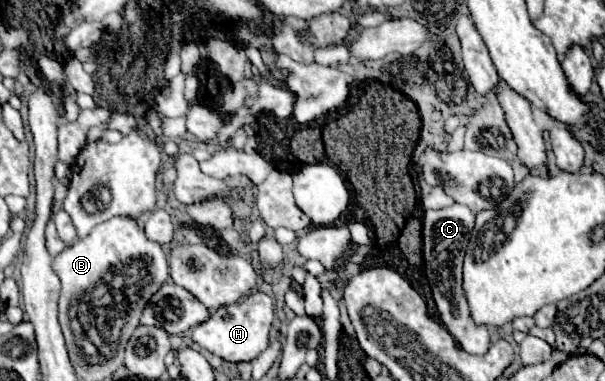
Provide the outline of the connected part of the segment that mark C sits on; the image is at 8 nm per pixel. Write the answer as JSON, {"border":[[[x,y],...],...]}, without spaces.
{"border":[[[454,203],[452,207],[438,209],[438,211],[426,211],[422,219],[422,239],[424,239],[424,267],[426,277],[430,281],[430,289],[434,295],[434,303],[438,307],[440,319],[446,325],[446,329],[452,333],[452,337],[458,341],[458,345],[474,355],[482,355],[488,351],[490,335],[486,327],[478,327],[474,319],[470,319],[470,309],[466,303],[466,293],[462,291],[462,259],[468,249],[470,233],[474,229],[474,213]]]}

